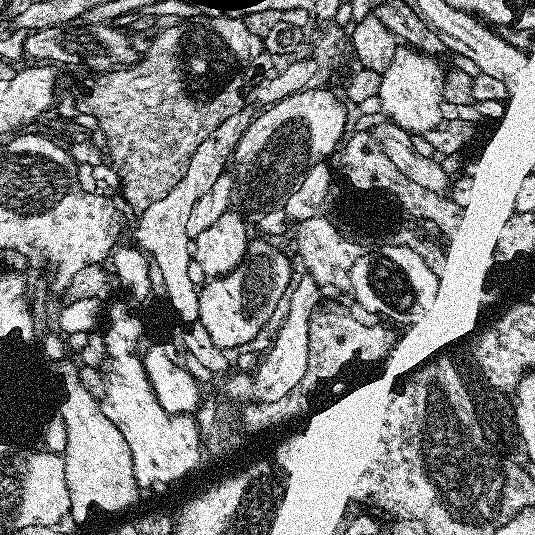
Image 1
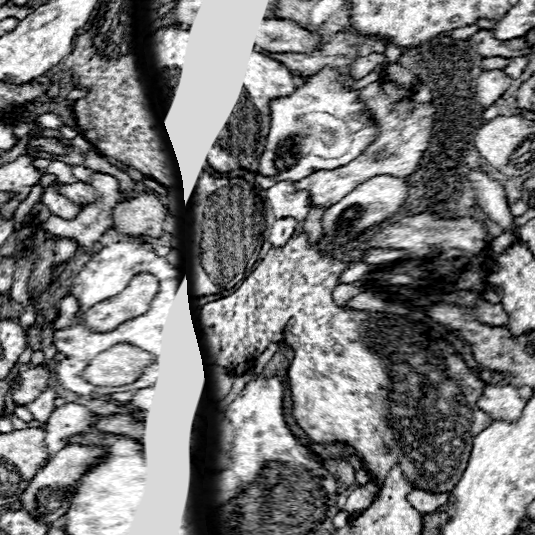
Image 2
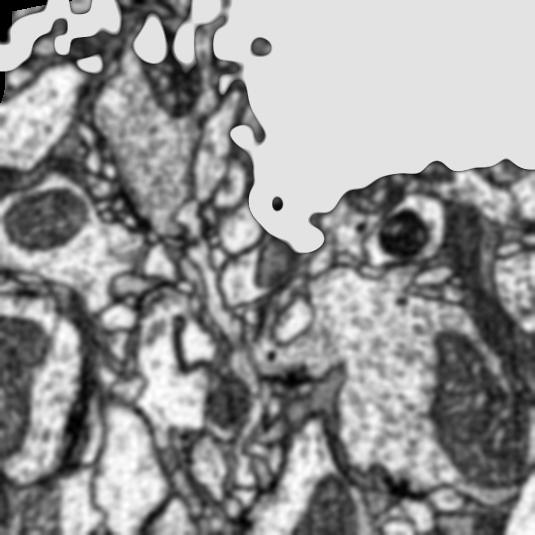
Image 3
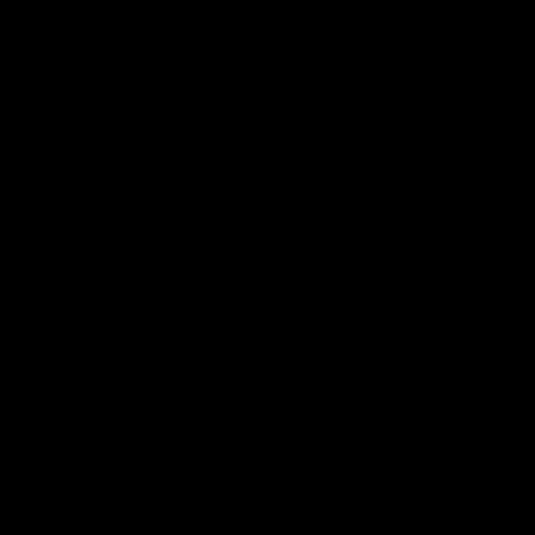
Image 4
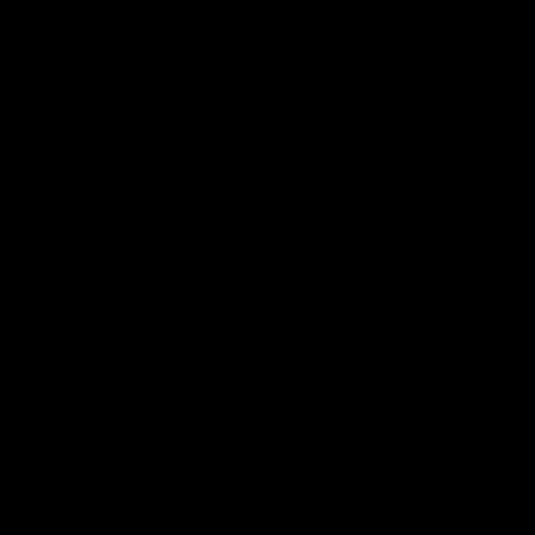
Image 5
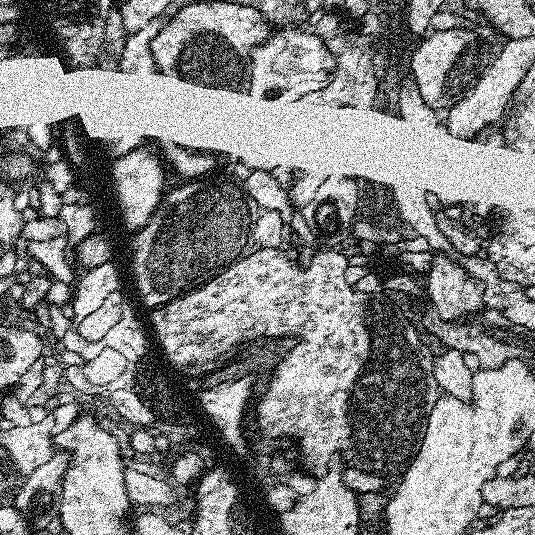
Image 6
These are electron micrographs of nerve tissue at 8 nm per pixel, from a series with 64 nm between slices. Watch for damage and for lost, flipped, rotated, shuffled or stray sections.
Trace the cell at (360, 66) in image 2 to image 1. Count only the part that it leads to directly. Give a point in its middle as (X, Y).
(364, 86)

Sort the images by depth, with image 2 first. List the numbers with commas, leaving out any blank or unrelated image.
2, 6, 3, 1

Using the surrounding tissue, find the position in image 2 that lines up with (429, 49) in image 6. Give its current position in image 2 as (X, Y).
(495, 128)

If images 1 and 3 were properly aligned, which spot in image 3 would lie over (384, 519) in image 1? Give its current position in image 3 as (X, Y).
(412, 491)

